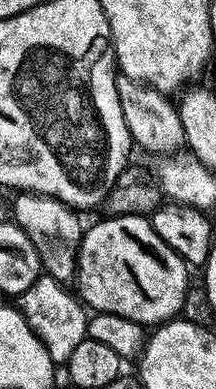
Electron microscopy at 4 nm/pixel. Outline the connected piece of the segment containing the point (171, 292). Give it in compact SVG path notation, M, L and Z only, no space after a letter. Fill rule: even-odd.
M107 216L104 222L86 227L87 246L79 245L77 294L80 299L91 298L92 311L115 313L139 323L143 328L154 328L170 322L183 309L187 295L189 267L151 226L150 217Z

